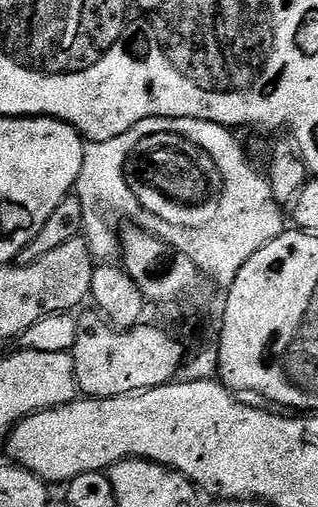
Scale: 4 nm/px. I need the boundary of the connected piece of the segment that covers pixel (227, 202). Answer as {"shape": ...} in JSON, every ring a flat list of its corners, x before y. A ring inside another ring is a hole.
{"shape":[[163,118,159,120,144,120,135,125,127,134,119,134,119,138,111,138,98,144,86,143,83,154,83,170,79,170,79,178,75,195,83,202,85,211,85,230,83,238,89,243,89,249,94,261,109,262,118,255,119,236,109,225,105,216,97,216,100,212,118,212,126,216,126,221,132,222,145,232,153,232,164,244,173,246,174,252,189,256,195,262,197,271,211,275,222,286,235,282,235,274,243,270,247,258,251,254,259,254,267,242,275,242,287,230,282,205,277,203,271,190,266,173,261,172,249,161,243,145,237,141,232,127,216,124,210,120,199,118],[155,132,163,132,173,138,188,140,216,164,216,175,221,175,221,196,216,201,217,216,209,217,201,226,190,224,178,226,171,218,156,216,155,211,141,204,139,198,129,185,127,165,130,163,136,148,145,144]]}

